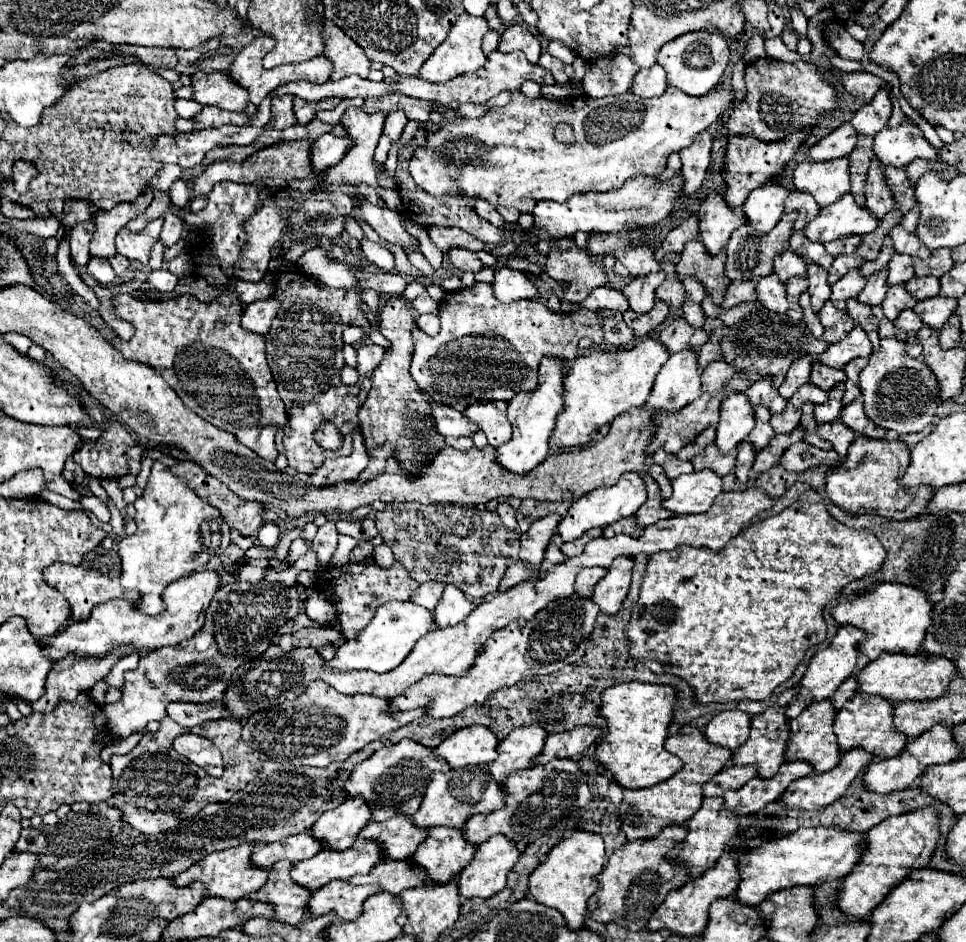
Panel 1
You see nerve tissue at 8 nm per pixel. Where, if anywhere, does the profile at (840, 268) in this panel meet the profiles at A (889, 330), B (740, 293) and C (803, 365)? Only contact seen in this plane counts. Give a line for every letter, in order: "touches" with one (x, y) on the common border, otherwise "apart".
A: apart
B: apart
C: apart

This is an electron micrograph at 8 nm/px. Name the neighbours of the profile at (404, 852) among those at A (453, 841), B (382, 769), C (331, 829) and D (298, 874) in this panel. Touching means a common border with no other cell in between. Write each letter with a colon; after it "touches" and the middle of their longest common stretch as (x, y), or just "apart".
A: touches (419, 844)
B: touches (391, 817)
C: touches (362, 828)
D: touches (375, 842)

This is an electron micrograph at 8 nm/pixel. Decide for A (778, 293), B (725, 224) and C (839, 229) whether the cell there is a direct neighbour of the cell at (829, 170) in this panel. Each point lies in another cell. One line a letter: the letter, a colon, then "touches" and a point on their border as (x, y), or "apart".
A: apart
B: apart
C: touches (835, 201)

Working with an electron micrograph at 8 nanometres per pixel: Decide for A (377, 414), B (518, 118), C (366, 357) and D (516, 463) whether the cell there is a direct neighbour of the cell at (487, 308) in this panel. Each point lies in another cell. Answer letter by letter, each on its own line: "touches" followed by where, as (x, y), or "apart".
A: touches (410, 366)
B: apart
C: apart
D: touches (537, 375)

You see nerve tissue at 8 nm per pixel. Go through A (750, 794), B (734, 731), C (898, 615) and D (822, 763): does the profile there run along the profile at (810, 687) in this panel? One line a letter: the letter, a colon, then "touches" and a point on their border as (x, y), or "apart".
A: apart
B: apart
C: touches (860, 631)
D: touches (819, 701)

